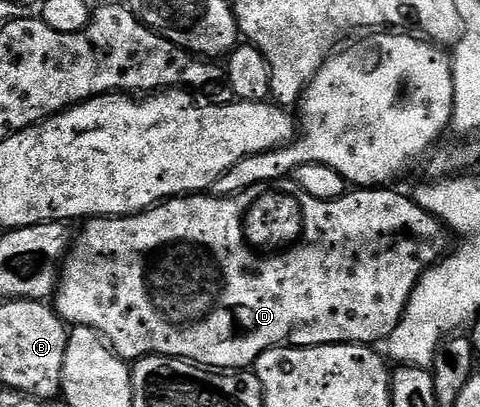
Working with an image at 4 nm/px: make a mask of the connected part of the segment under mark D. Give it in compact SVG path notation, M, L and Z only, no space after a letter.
M386 186L350 190L338 200L321 200L320 198L312 198L312 194L305 192L302 196L302 204L306 204L306 244L302 244L302 248L298 248L298 252L290 252L290 256L282 256L282 260L266 260L266 264L262 264L262 260L254 260L254 256L250 256L250 252L246 252L246 248L242 248L242 228L238 228L238 204L234 204L234 196L215 196L213 194L175 196L173 200L163 200L162 203L146 209L145 212L136 212L132 216L95 216L87 219L85 223L81 225L81 228L83 227L82 233L80 233L79 236L77 233L72 247L67 251L66 259L63 261L60 269L56 295L52 300L53 307L67 325L80 328L91 328L93 332L98 333L98 335L110 345L113 352L115 352L121 360L127 362L143 360L145 356L177 356L179 360L188 360L211 370L246 370L251 366L257 365L260 354L264 354L270 348L276 348L279 346L293 346L296 348L315 348L321 344L365 344L367 346L374 346L377 345L377 340L382 340L382 342L389 341L392 330L396 330L401 325L402 315L408 310L412 290L418 284L418 280L422 277L422 273L426 271L429 265L437 264L447 251L446 236L448 237L447 229L444 227L442 221L431 216L429 212L425 212L413 198L407 195L407 193L405 196L402 192L390 191L394 190L391 190Z

